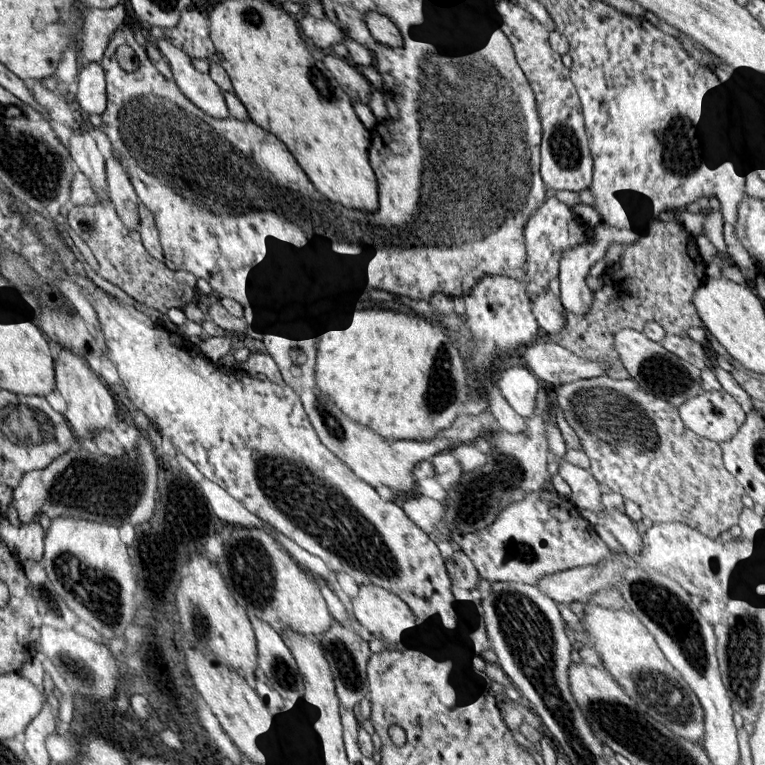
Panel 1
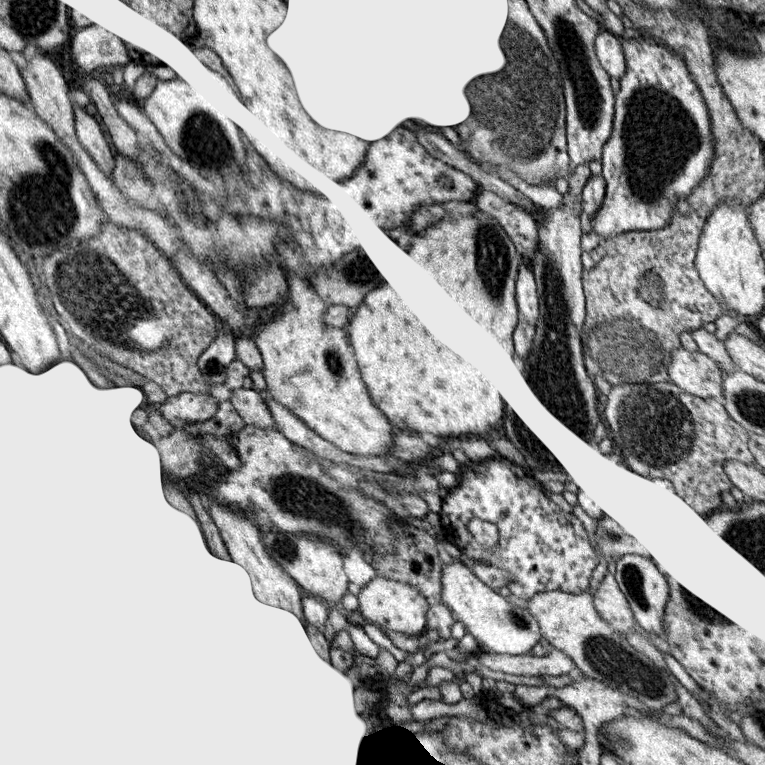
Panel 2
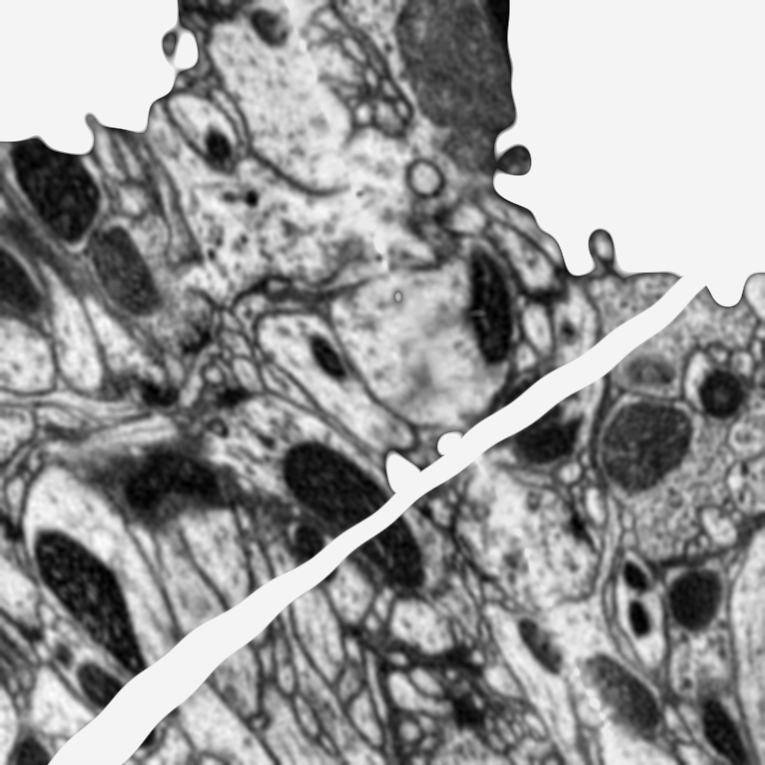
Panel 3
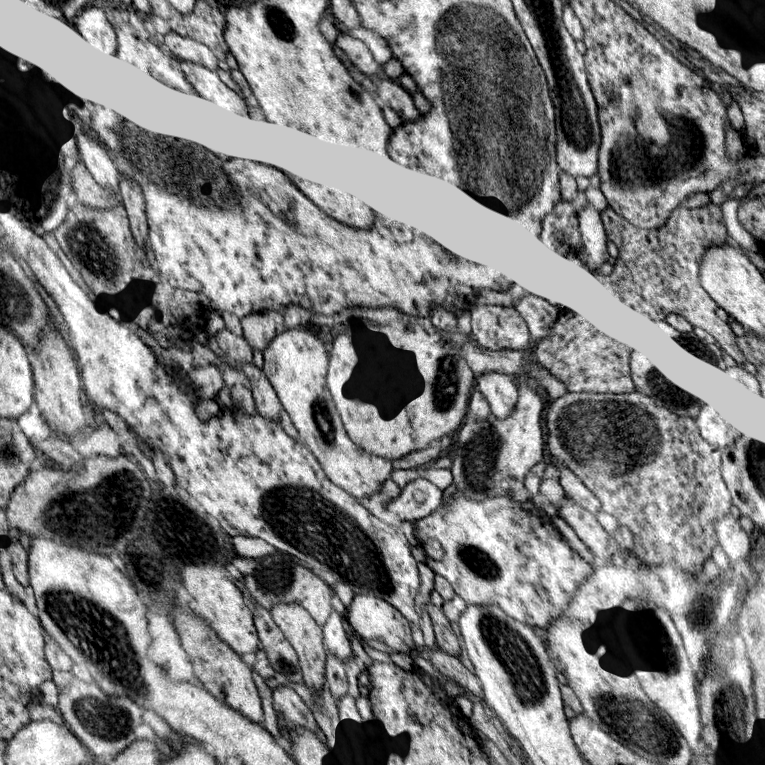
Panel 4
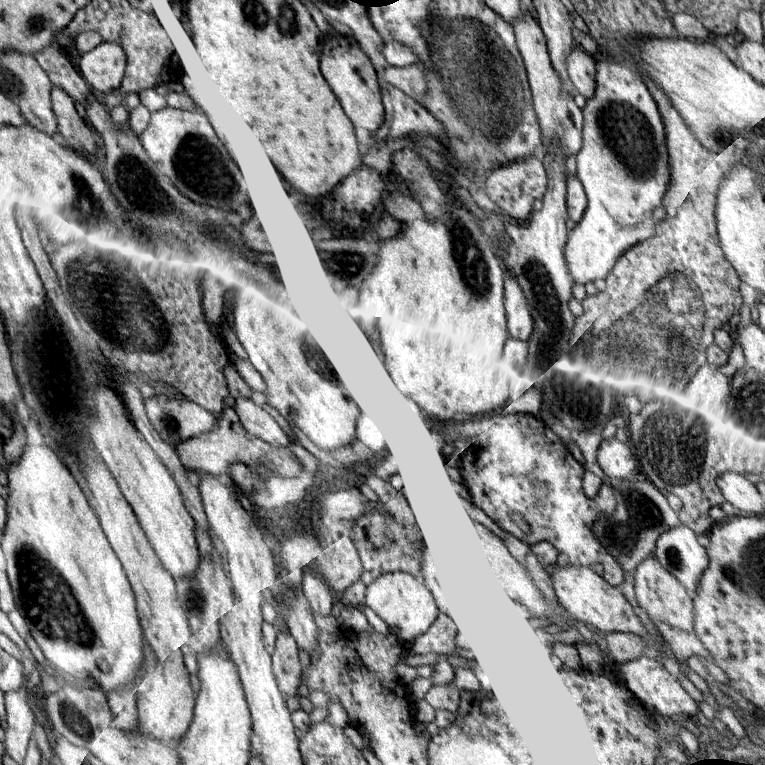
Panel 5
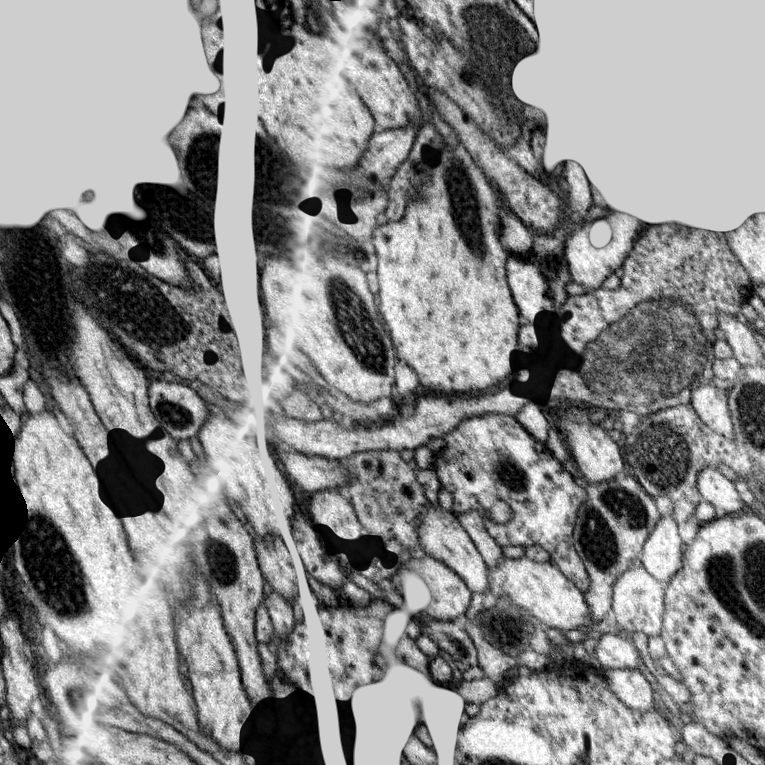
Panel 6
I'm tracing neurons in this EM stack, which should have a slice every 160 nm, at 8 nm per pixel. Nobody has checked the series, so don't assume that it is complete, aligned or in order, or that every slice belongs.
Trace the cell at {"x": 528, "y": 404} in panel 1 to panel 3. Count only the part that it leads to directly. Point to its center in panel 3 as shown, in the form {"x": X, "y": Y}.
{"x": 536, "y": 319}

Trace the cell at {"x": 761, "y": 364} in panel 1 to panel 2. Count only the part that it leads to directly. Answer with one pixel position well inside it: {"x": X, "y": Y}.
{"x": 728, "y": 258}

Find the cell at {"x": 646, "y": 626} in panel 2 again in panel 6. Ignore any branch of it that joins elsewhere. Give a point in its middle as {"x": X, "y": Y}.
{"x": 663, "y": 553}

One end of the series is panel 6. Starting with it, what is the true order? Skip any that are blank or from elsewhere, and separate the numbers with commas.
6, 5, 2, 3, 4, 1

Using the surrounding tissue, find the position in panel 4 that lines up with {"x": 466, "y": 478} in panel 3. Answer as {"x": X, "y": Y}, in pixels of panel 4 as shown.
{"x": 414, "y": 486}

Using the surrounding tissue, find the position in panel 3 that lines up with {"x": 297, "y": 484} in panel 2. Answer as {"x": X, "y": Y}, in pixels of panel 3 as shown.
{"x": 326, "y": 467}

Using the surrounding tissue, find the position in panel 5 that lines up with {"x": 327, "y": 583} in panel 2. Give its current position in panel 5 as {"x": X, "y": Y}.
{"x": 335, "y": 581}

